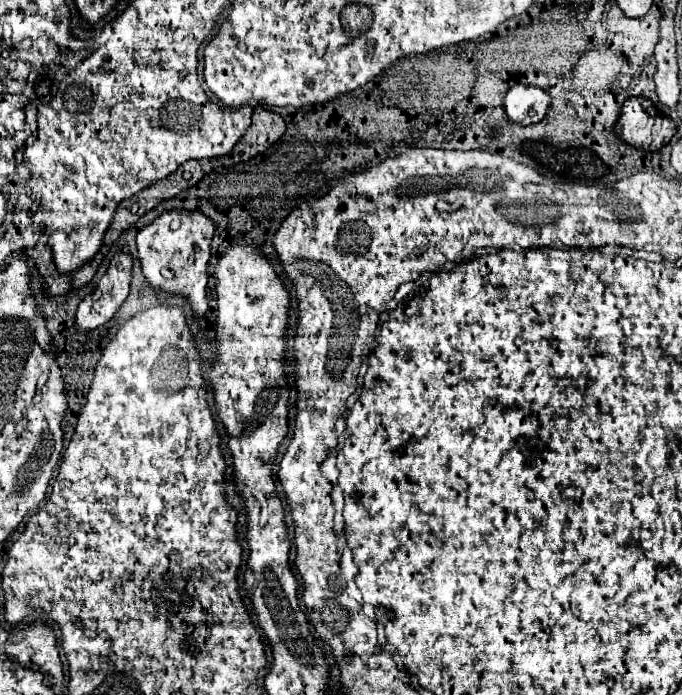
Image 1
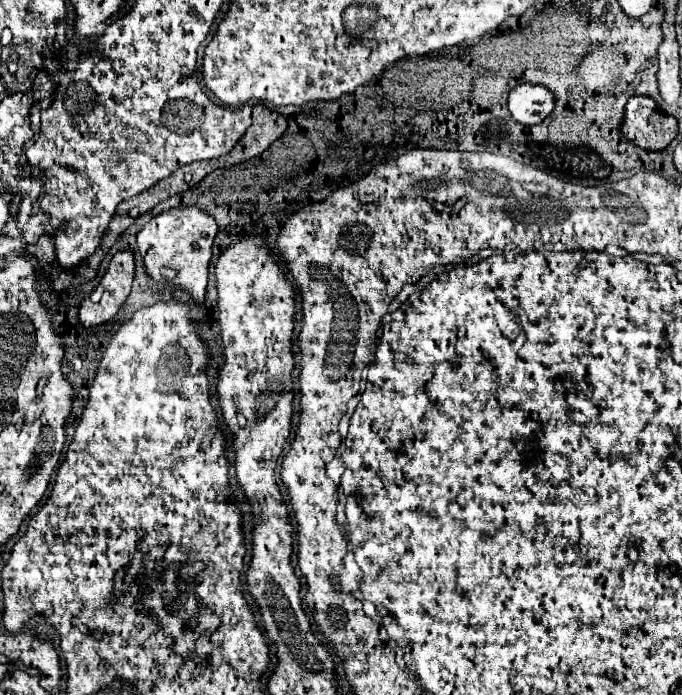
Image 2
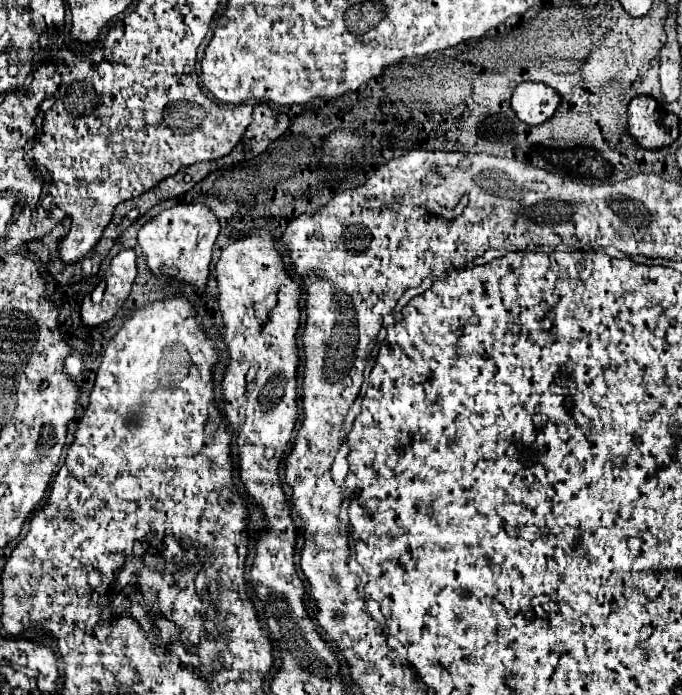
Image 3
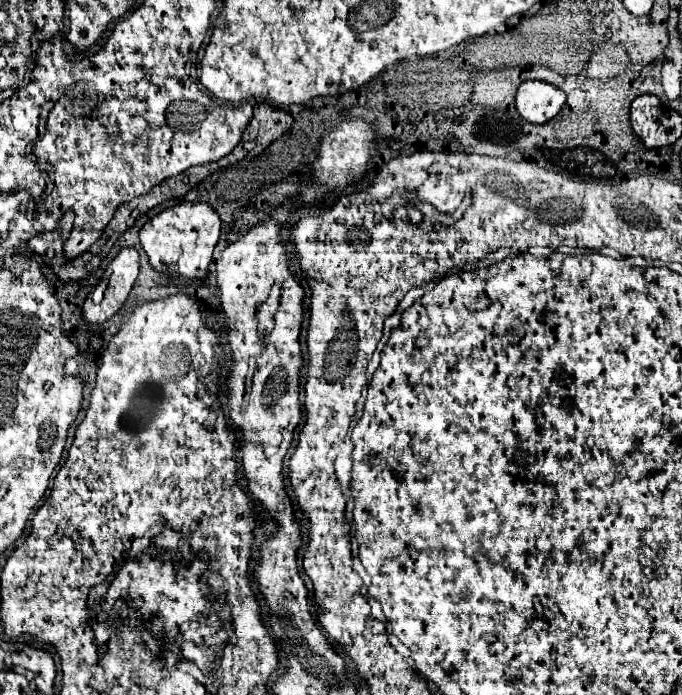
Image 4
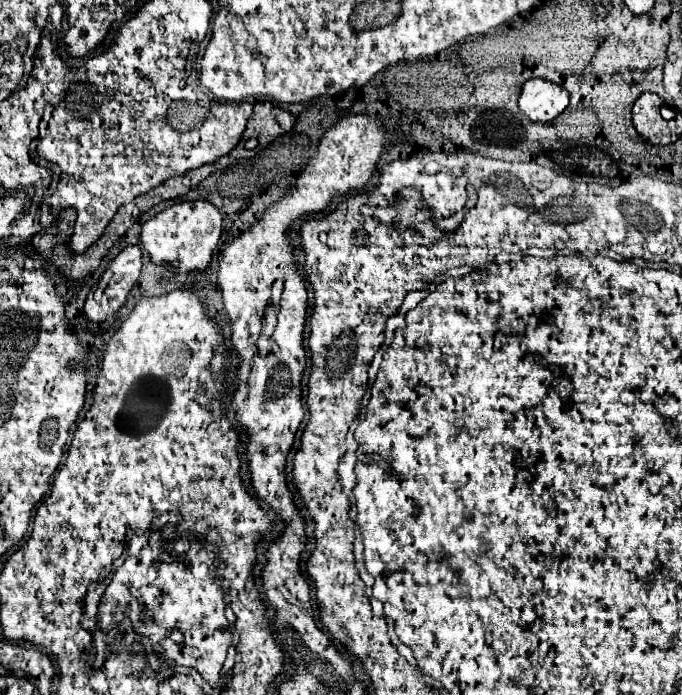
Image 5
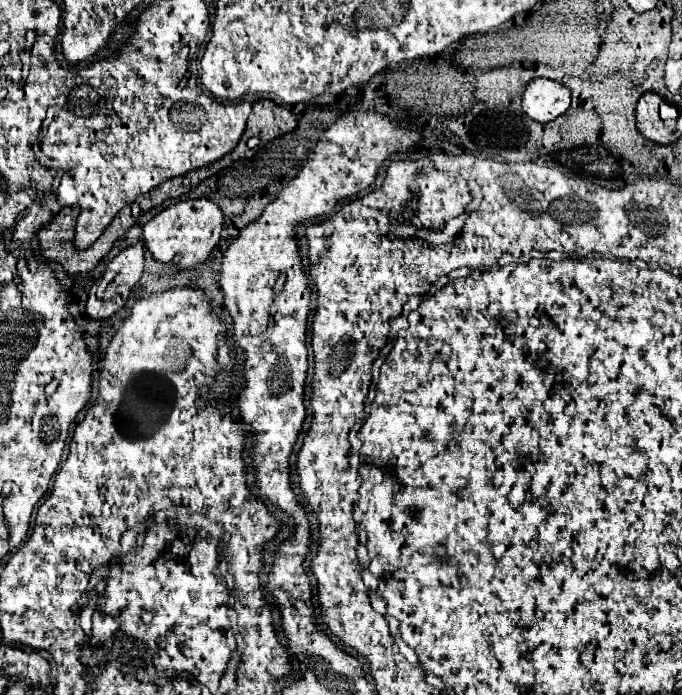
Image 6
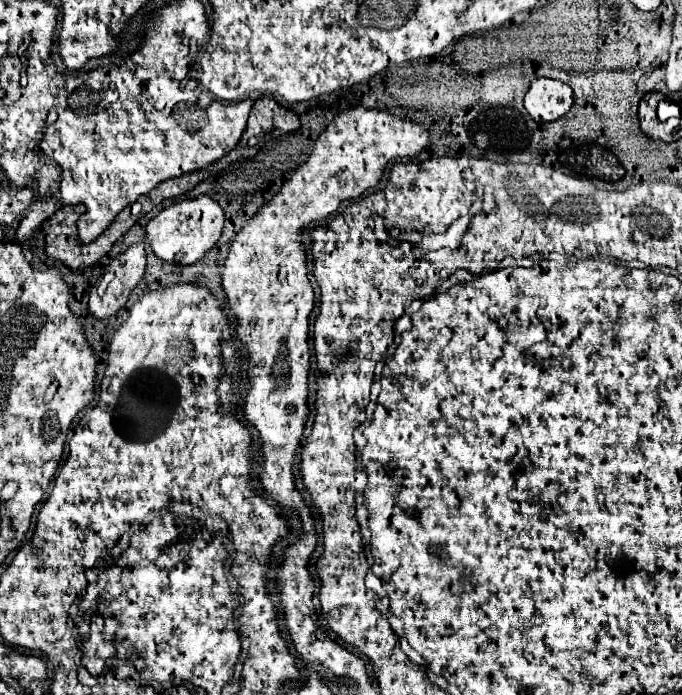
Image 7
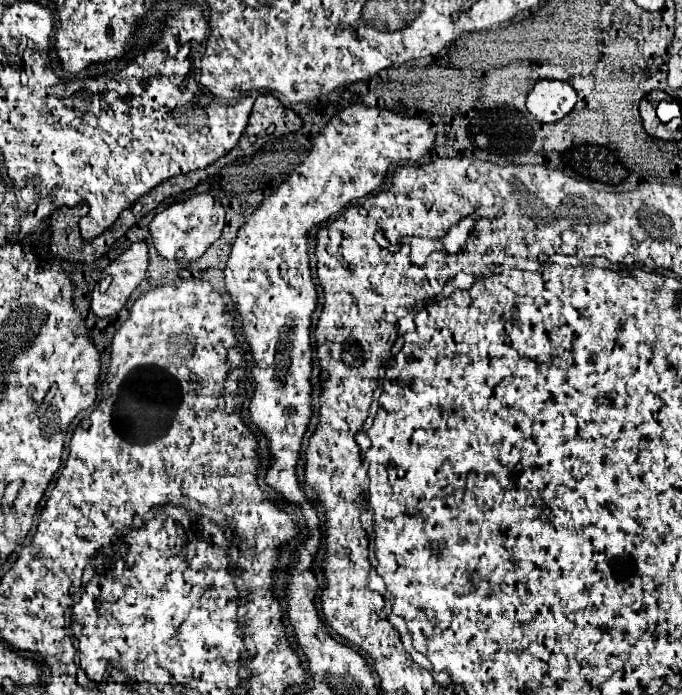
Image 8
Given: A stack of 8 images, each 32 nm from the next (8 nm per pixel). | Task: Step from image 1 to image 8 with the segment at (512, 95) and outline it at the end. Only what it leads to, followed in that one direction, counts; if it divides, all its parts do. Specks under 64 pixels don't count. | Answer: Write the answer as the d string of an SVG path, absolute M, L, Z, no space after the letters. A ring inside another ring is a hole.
M538 80L526 98L530 114L540 122L558 122L576 106L576 90L568 82Z

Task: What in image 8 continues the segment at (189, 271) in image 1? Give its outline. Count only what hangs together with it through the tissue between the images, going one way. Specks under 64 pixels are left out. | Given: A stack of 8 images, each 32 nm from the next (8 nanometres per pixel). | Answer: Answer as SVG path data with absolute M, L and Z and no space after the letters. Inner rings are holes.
M196 194L162 210L150 224L150 234L158 254L162 258L174 260L184 250L184 262L198 260L220 238L224 228L224 214L224 206L210 194Z

